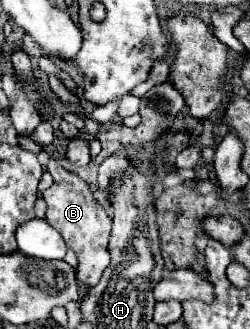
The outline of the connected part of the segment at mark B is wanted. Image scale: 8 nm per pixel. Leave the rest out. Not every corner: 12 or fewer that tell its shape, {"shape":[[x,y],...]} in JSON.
{"shape":[[57,161],[43,191],[45,219],[97,285],[109,257],[111,215]]}

